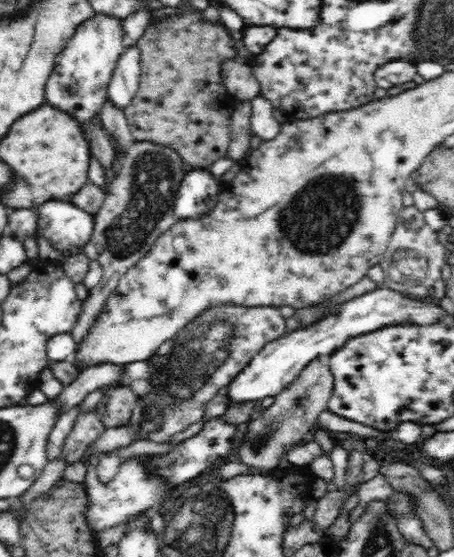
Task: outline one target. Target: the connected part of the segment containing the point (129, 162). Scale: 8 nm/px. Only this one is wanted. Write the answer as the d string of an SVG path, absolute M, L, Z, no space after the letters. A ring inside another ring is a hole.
M136 140L132 146L127 148L127 153L122 160L122 170L116 173L101 209L95 214L93 236L82 250L89 259L98 261L102 265L103 277L94 288L89 289L87 298L83 300L82 313L79 314L79 318L70 332L76 341L74 354L79 342L87 335L89 328L102 312L104 305L107 304L108 297L115 292L120 277L123 277L128 269L132 269L146 257L160 236L165 234L178 220L173 212L173 202L176 198L176 192L178 192L179 186L186 176L184 168L186 166L184 166L182 155L178 153L178 149L174 149L170 145L158 145L152 140Z

